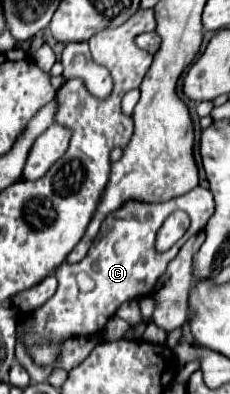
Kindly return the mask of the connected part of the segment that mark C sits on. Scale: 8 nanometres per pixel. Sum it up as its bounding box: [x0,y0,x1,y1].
[16,186,214,366]

